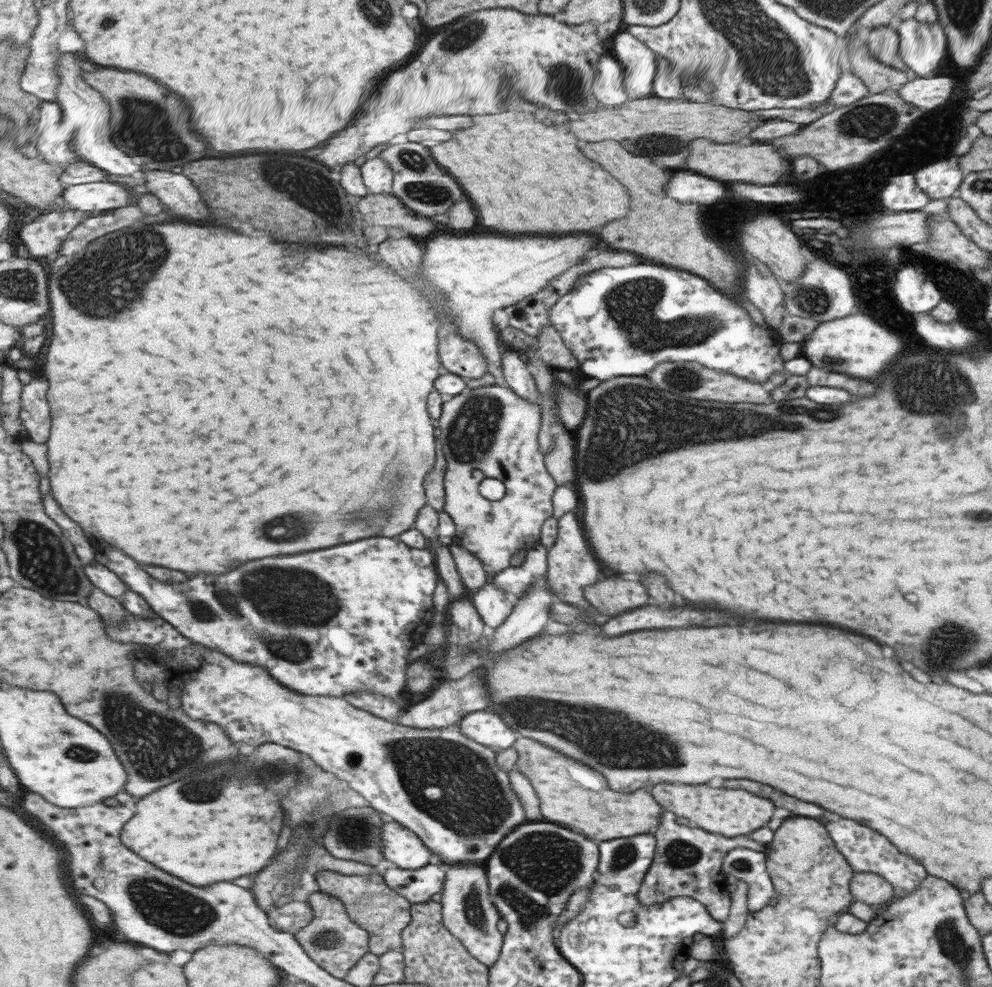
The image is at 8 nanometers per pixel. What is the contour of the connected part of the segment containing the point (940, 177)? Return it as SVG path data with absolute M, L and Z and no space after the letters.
M937 161L919 168L914 174L917 186L931 200L947 199L956 194L963 182L964 173L957 165Z

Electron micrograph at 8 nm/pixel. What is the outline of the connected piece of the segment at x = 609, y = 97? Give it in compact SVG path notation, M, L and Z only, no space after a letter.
M601 55L595 63L591 93L598 105L614 107L630 100L623 90L623 74L619 62L610 55Z

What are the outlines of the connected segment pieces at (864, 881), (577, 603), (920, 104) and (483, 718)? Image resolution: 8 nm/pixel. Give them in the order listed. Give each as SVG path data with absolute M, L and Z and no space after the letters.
M873 872L853 873L851 879L852 900L865 902L872 907L878 907L893 896L891 885L884 878Z
M575 509L557 519L557 538L547 550L545 584L547 584L547 590L551 590L559 601L571 604L571 606L587 612L589 604L585 602L582 589L589 587L589 584L593 584L597 580L599 566L595 562L595 556L593 556L591 548L587 548L587 544L585 544L581 526L579 526L577 518L573 516L573 511Z
M947 75L916 77L905 82L896 90L896 94L903 101L912 104L916 108L931 111L941 107L949 98L955 95L955 81Z
M487 710L465 715L457 722L457 728L469 739L487 748L493 748L495 752L512 747L517 737L499 715L489 714Z

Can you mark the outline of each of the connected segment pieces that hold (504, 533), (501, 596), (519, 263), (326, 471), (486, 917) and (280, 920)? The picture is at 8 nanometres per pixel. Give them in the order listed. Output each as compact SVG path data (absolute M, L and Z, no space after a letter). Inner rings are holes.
M501 384L465 388L457 396L445 399L441 404L437 430L441 432L439 442L447 462L443 478L443 512L451 518L455 526L453 542L471 552L481 562L487 576L509 567L515 550L533 548L539 540L537 536L541 522L551 516L551 494L555 484L545 469L543 455L537 443L540 411L539 406L522 400L511 388ZM493 436L503 436L505 442L491 444ZM483 478L501 480L505 488L503 498L495 501L481 498L477 494L477 484ZM453 496L455 504L459 506L453 506ZM469 514L473 522L469 520Z
M493 582L484 583L471 595L471 602L479 612L479 618L487 631L499 626L512 612L513 601L509 596L495 588Z
M437 234L437 238L427 238L421 242L423 248L423 276L433 286L437 286L447 296L447 310L457 318L457 330L463 339L473 341L483 353L487 365L486 372L494 378L501 378L501 350L497 346L497 336L491 330L491 314L497 308L505 308L523 298L541 291L553 276L567 272L576 266L579 258L587 254L595 238L593 236L563 236L563 238L545 238L545 236L493 236L493 234L471 234L473 238L453 238L449 234Z
M175 219L139 222L133 228L111 231L107 236L94 239L85 250L69 256L69 264L50 276L50 306L55 332L46 358L51 384L49 404L53 408L53 432L47 446L51 462L49 480L61 508L81 524L89 538L121 548L139 564L165 566L189 576L197 576L197 572L227 574L251 560L331 548L365 536L389 536L391 539L407 528L411 529L417 510L425 502L423 480L435 458L435 438L431 420L425 412L425 398L433 380L439 376L441 362L437 362L437 344L440 344L435 336L437 322L429 304L387 266L377 266L369 262L365 254L355 254L349 248L301 248L301 244L281 244L281 240L273 240L273 236L257 238L235 234L227 228L171 222ZM143 288L145 298L141 298ZM135 300L137 304L133 304L121 320L93 320L115 316ZM171 496L177 498L177 504L171 504ZM177 510L183 520L177 520ZM273 528L289 528L289 534L273 536Z
M453 863L444 865L445 875L439 900L441 913L443 914L443 924L454 937L461 940L461 944L467 949L471 956L475 957L482 965L491 967L500 956L501 947L504 944L504 934L497 930L500 913L488 896L487 875L482 864L475 863Z
M308 900L285 901L269 912L273 927L291 932L293 928L305 928L314 919L313 907Z

